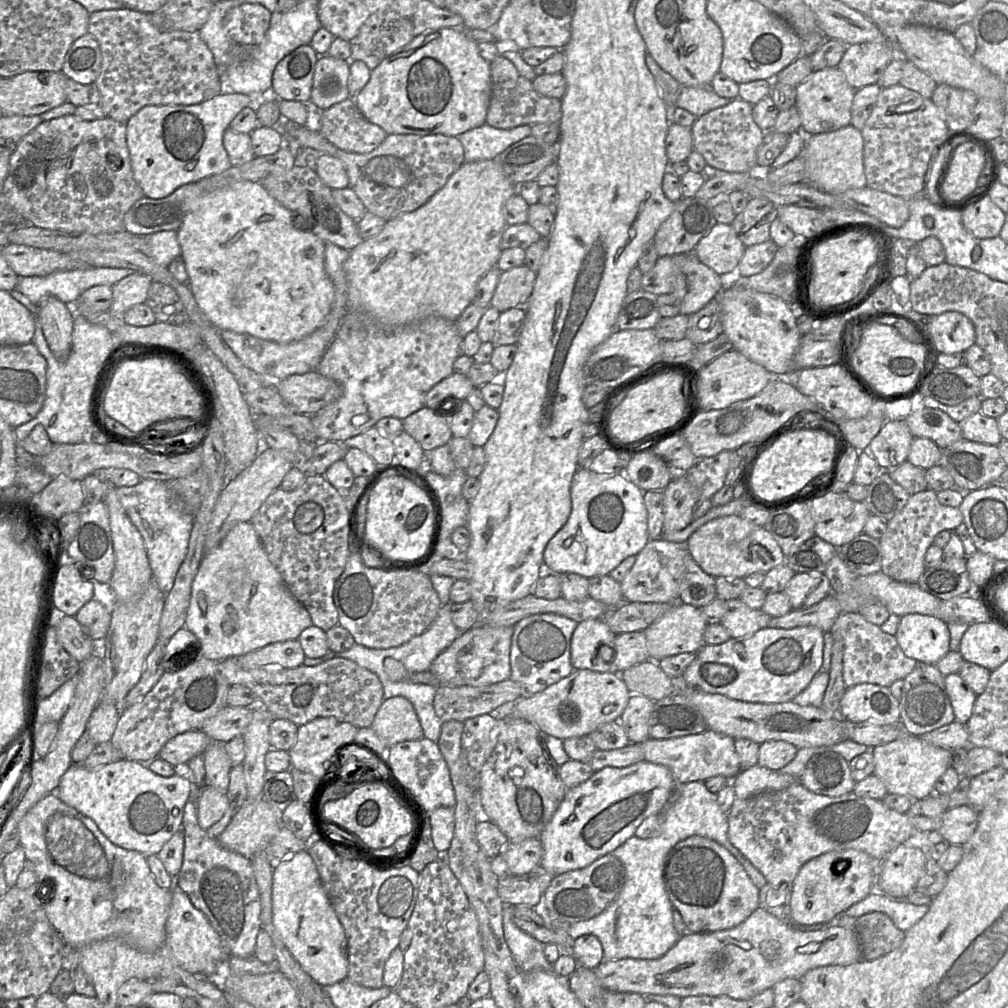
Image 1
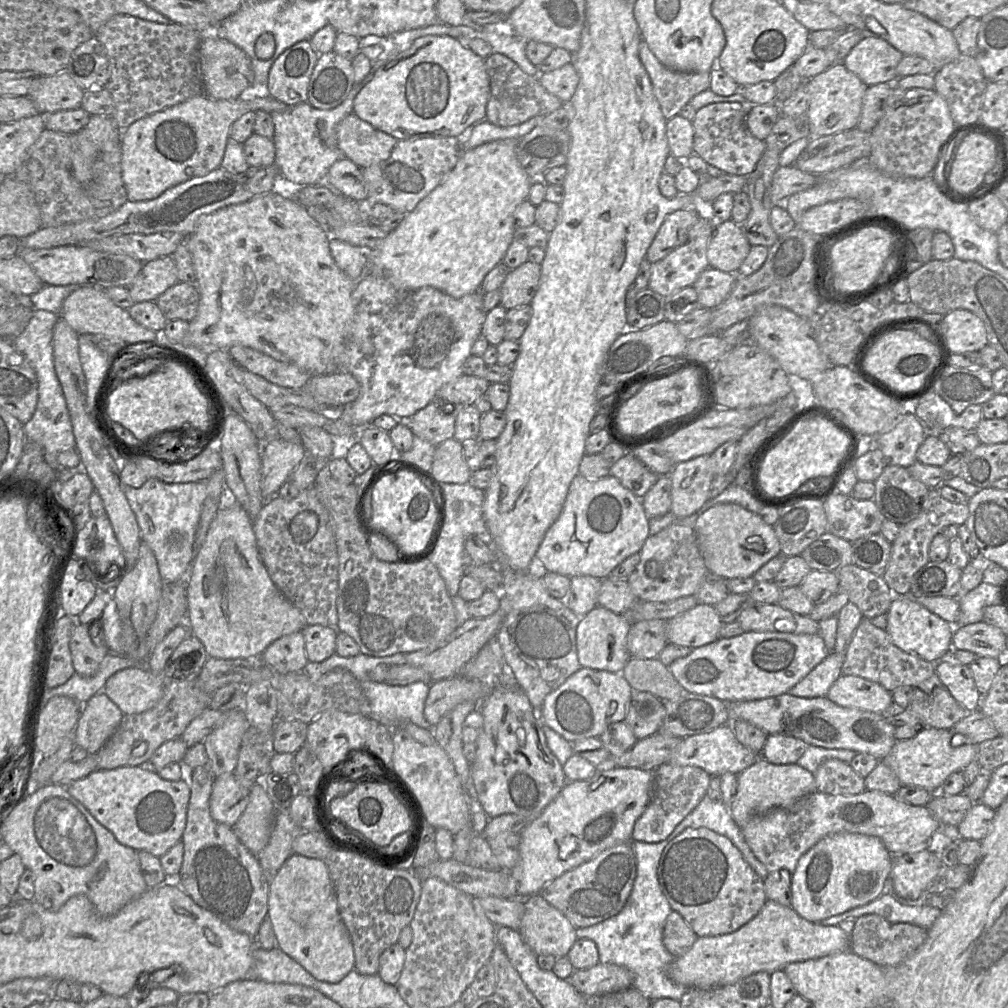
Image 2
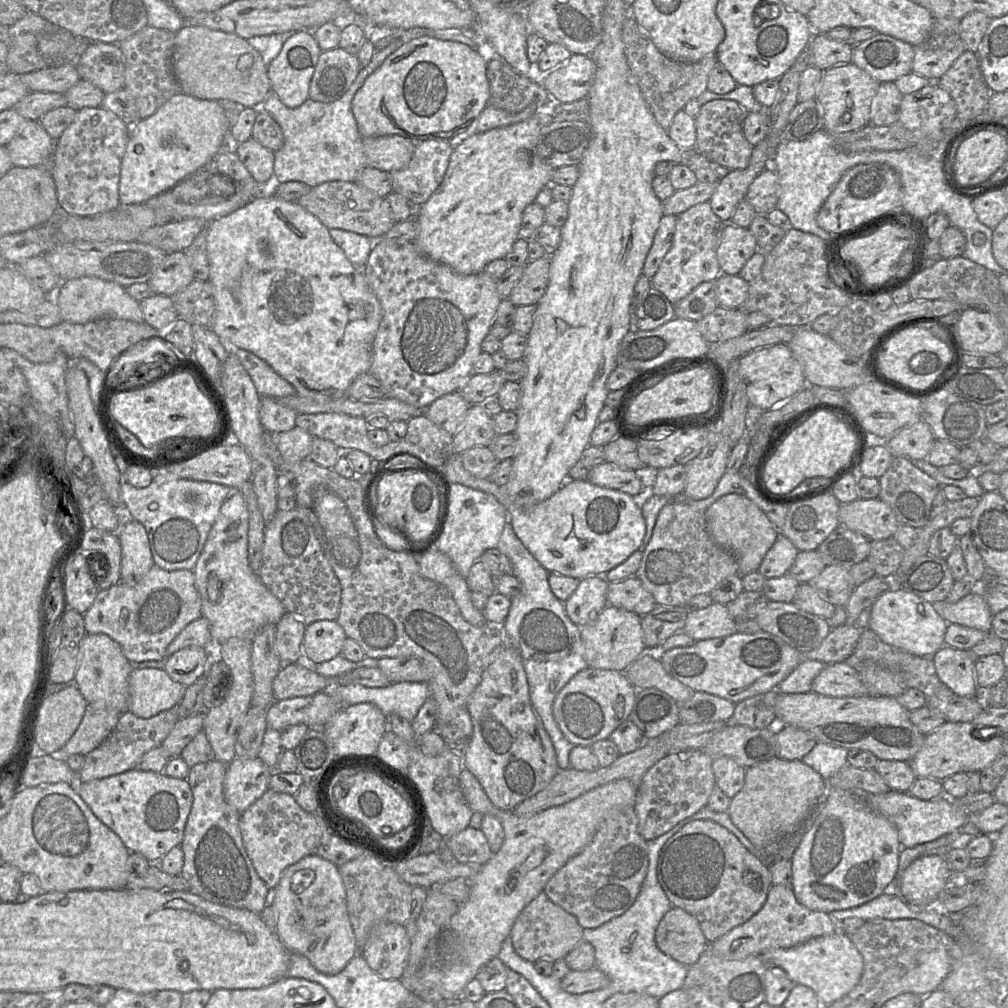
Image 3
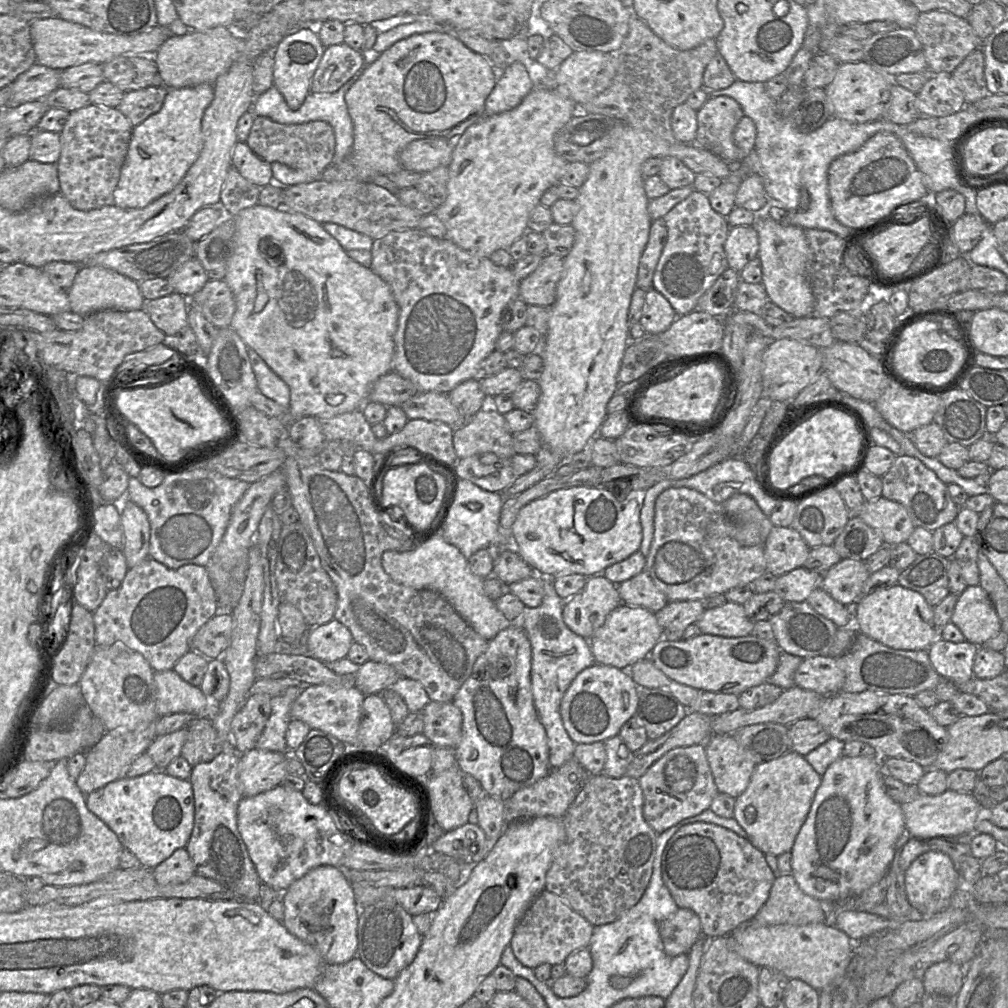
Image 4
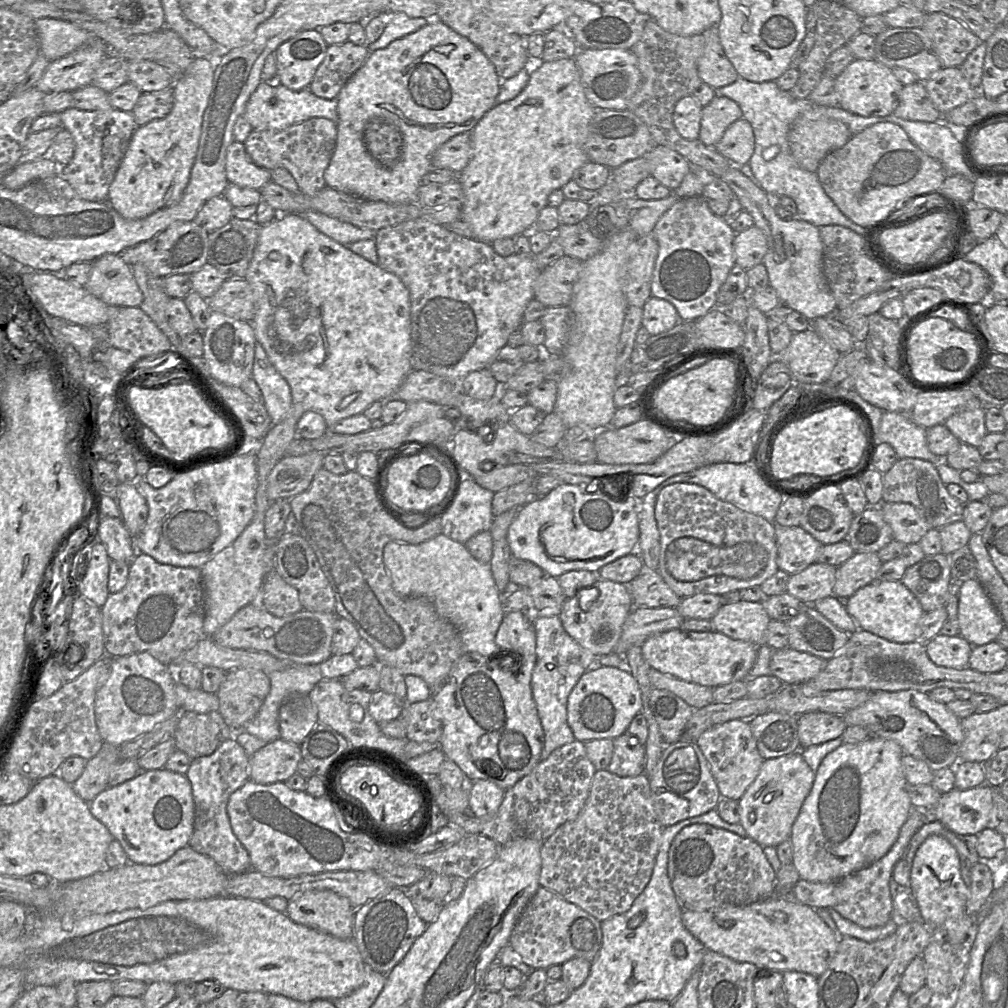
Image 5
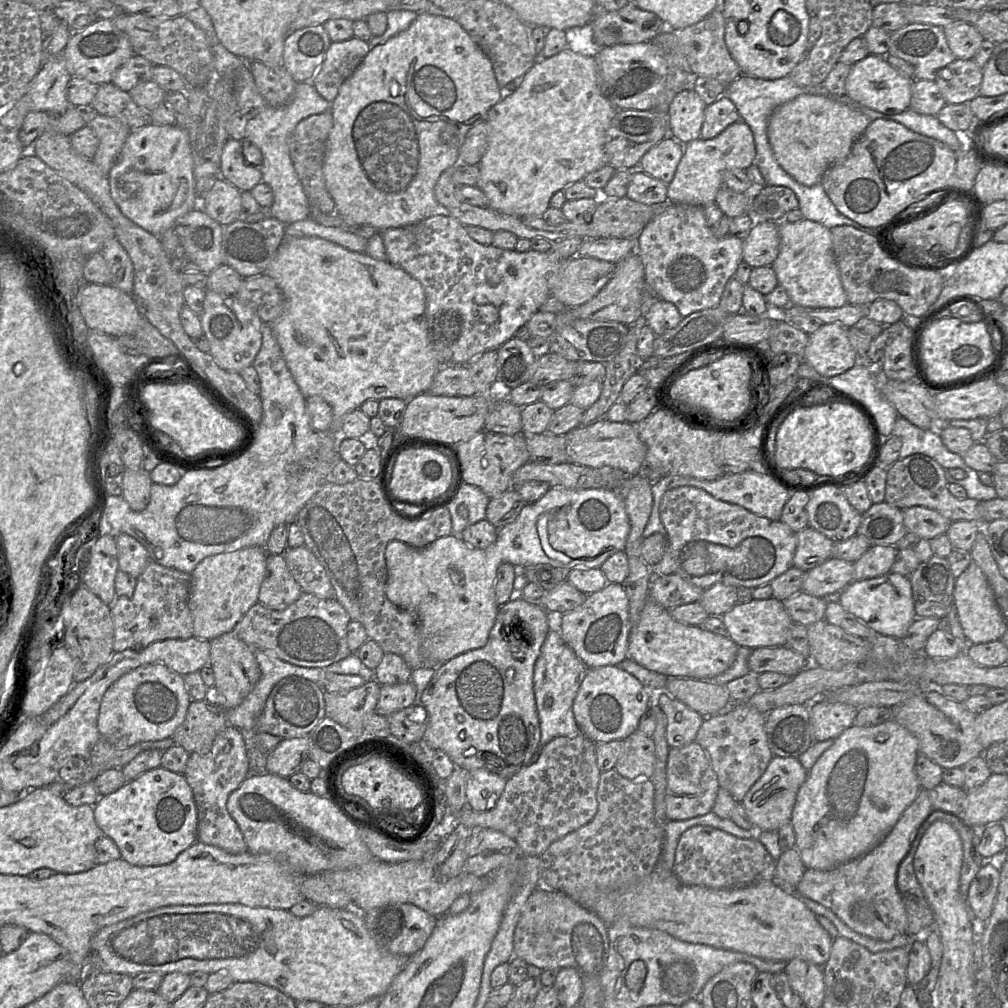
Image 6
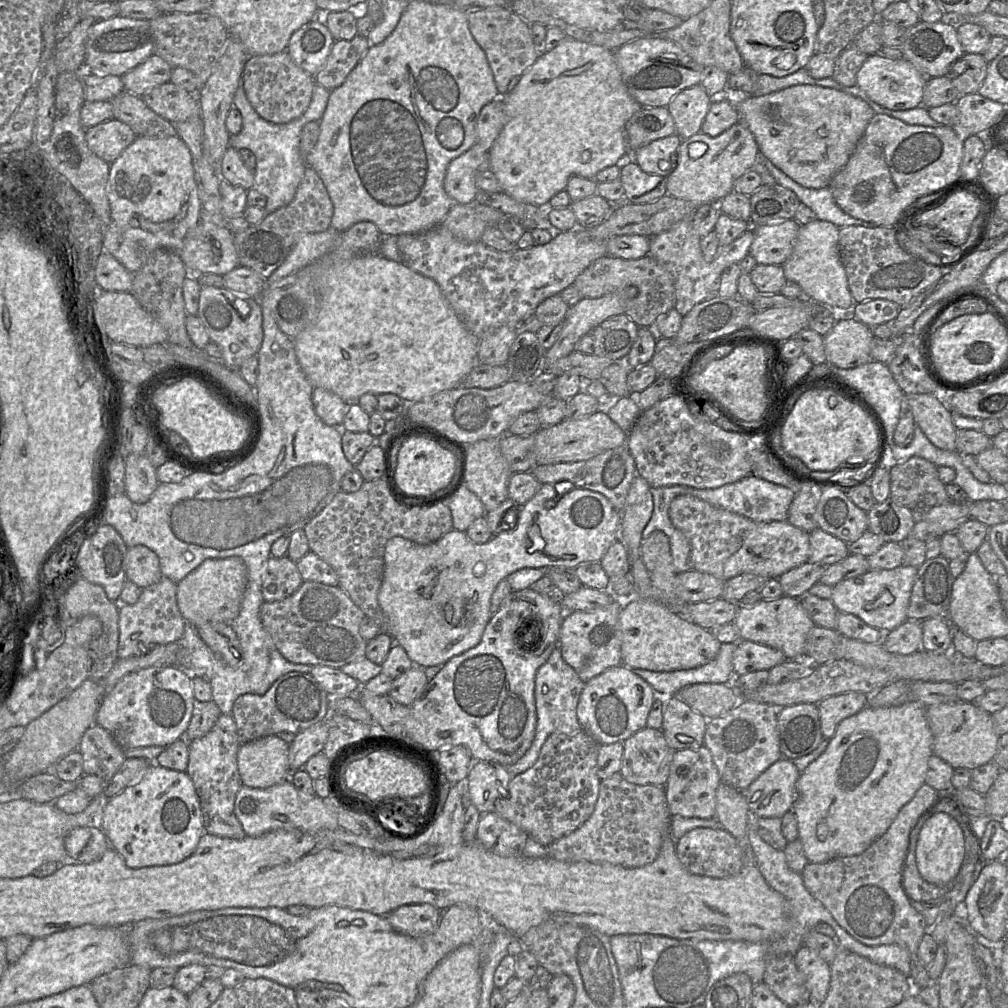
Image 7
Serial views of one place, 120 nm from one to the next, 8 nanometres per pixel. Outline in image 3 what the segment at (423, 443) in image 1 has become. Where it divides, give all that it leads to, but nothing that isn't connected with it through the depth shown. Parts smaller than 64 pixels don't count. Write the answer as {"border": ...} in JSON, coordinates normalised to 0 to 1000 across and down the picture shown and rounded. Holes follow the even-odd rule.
{"border":[[[451,388],[432,397],[420,410],[430,420],[449,432],[459,422],[466,403],[458,392]]]}

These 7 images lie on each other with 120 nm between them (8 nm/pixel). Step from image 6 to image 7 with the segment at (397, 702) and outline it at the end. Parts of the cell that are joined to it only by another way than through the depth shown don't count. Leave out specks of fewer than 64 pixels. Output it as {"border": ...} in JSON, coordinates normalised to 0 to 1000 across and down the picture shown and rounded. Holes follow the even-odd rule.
{"border":[[[411,659],[406,665],[390,674],[385,689],[392,695],[407,700],[426,677],[421,663]]]}

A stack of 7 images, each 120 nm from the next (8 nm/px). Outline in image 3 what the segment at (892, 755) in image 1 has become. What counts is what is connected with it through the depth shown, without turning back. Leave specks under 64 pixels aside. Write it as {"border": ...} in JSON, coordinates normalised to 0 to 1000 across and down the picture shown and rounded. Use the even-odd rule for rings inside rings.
{"border":[[[938,716],[918,730],[917,736],[904,753],[903,759],[909,772],[925,772],[936,775],[941,770],[956,766],[972,766],[995,748],[998,729],[985,729],[972,734],[964,729],[968,723],[964,716]]]}

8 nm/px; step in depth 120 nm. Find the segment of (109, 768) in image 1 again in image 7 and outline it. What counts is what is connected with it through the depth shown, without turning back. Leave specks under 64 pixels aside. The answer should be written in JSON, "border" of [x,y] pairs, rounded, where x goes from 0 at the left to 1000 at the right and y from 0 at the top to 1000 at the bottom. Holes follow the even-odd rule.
{"border":[[[149,756],[136,775],[105,795],[101,824],[129,861],[170,858],[184,853],[192,846],[203,826],[198,796],[189,772],[184,765]]]}

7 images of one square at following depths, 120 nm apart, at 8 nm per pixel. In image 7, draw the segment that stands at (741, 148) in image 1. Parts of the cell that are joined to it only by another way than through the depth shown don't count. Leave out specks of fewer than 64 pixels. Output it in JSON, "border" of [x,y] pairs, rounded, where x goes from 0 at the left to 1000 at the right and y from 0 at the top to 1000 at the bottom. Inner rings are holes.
{"border":[[[718,96],[708,97],[695,125],[695,131],[710,136],[734,120],[730,106]]]}

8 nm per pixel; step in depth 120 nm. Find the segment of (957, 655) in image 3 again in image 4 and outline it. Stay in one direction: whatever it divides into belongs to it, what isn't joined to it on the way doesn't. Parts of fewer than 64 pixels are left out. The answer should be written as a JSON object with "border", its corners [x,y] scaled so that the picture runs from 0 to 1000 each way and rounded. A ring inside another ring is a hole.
{"border":[[[931,631],[920,643],[920,647],[930,668],[946,680],[952,680],[967,672],[965,657],[970,643],[959,635],[945,638]]]}

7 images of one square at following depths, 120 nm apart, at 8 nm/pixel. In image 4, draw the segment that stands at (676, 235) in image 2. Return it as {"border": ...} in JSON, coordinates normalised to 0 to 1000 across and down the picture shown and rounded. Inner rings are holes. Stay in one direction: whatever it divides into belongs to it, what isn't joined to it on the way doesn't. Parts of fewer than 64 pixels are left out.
{"border":[[[659,216],[647,219],[644,236],[635,255],[631,285],[643,289],[648,285],[649,271],[662,239],[662,224]]]}

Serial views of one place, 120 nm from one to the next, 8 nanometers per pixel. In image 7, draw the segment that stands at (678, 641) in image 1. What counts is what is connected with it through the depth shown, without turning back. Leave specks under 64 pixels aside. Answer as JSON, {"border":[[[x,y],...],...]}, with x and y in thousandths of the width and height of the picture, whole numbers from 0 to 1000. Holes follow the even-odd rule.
{"border":[[[777,590],[768,595],[754,595],[745,601],[734,600],[727,618],[734,626],[736,635],[743,635],[774,645],[782,655],[799,655],[799,638],[803,626],[809,621],[794,594]]]}

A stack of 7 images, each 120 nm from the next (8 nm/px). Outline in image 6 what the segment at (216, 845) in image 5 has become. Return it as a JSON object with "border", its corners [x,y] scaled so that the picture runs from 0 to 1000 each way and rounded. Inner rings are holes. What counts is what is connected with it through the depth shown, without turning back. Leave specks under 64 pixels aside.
{"border":[[[226,719],[213,732],[209,743],[202,748],[189,747],[183,763],[195,802],[195,834],[216,840],[229,847],[244,844],[242,830],[225,804],[227,789],[249,768],[246,753],[246,728]]]}

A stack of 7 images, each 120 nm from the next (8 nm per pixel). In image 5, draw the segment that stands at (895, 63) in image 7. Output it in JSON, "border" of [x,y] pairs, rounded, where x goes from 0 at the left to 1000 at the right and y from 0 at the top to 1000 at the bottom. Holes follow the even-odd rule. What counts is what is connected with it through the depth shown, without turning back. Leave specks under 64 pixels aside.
{"border":[[[847,60],[828,77],[832,105],[843,112],[856,116],[885,114],[892,102],[897,84],[888,76],[884,67],[866,60]]]}

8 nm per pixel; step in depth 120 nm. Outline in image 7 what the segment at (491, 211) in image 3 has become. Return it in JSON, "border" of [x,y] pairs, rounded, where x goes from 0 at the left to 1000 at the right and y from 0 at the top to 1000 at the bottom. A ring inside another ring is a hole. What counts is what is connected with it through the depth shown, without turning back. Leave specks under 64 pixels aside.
{"border":[[[562,37],[548,50],[537,52],[530,63],[517,74],[512,86],[506,92],[497,93],[497,95],[503,121],[484,152],[485,169],[492,175],[498,189],[512,198],[543,207],[545,198],[554,190],[561,188],[566,176],[574,175],[589,178],[596,169],[611,163],[617,166],[617,160],[627,156],[627,151],[625,151],[622,142],[621,122],[636,105],[624,93],[607,50]]]}

